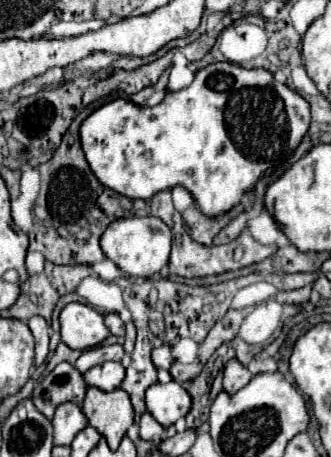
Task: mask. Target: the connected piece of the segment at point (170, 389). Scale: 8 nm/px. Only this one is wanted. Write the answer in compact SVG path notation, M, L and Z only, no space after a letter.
M168 382L168 384L152 384L146 390L146 410L164 426L172 426L178 418L184 418L192 406L190 394L178 384L178 382Z

